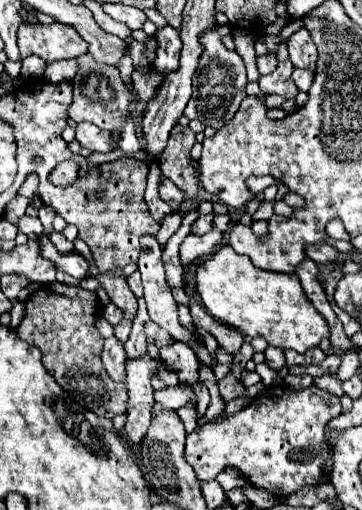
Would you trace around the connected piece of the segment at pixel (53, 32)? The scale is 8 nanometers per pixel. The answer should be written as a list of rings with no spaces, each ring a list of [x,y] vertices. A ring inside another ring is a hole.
[[[59,22],[49,26],[21,24],[17,32],[17,44],[21,50],[21,58],[35,54],[47,64],[55,60],[79,58],[89,48],[87,42],[79,38],[77,30],[71,30],[71,26]]]

